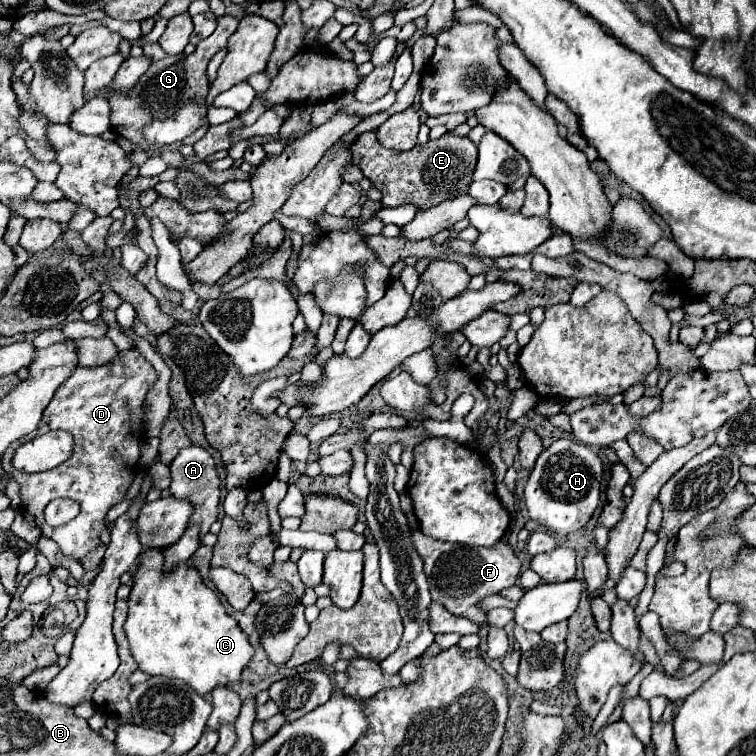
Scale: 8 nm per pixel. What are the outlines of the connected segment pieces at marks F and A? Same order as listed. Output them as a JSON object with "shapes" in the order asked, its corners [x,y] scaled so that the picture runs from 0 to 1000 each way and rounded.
{"shapes":[[[[553,701],[545,704],[545,714],[548,714],[550,728],[561,738],[561,751],[569,770],[571,794],[585,796],[593,804],[593,810],[614,815],[630,825],[643,823],[643,810],[635,810],[632,799],[643,788],[661,786],[664,780],[680,775],[683,767],[688,765],[690,743],[669,714],[661,714],[648,725],[630,725],[630,722],[582,717],[569,709],[561,709]]],[[[254,587],[235,598],[235,603],[225,614],[225,622],[228,622],[225,653],[233,659],[249,659],[257,667],[251,693],[265,693],[265,709],[270,709],[278,701],[278,696],[288,688],[288,667],[291,667],[291,630],[286,624],[286,611],[280,601],[272,593]]]]}

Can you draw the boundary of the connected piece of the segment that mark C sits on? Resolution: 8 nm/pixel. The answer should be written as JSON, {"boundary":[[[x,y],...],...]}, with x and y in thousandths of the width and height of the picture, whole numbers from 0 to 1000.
{"boundary":[[[196,725],[188,749],[177,757],[164,836],[188,889],[238,897],[267,921],[286,907],[315,902],[336,865],[328,841],[291,799],[288,786],[267,770],[251,743],[241,743],[225,757],[217,754],[214,725]]]}

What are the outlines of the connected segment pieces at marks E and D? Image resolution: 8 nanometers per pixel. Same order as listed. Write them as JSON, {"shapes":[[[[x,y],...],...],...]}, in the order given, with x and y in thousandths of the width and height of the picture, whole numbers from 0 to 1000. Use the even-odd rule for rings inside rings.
{"shapes":[[[[489,172],[466,188],[466,214],[479,225],[492,246],[505,254],[505,270],[513,275],[548,270],[553,278],[566,278],[587,265],[598,265],[619,254],[632,212],[632,196],[619,180],[601,180],[598,175],[590,175],[579,185],[566,185],[550,196],[540,201],[505,196],[495,172]]],[[[180,460],[161,466],[156,479],[140,484],[130,487],[103,484],[98,495],[74,516],[69,532],[61,537],[56,548],[50,566],[32,577],[29,582],[24,582],[24,587],[16,585],[3,601],[5,624],[13,627],[26,643],[29,675],[45,683],[56,706],[61,712],[69,712],[79,722],[82,733],[106,741],[132,720],[132,704],[138,698],[138,685],[143,675],[164,659],[169,643],[175,640],[175,630],[185,606],[185,585],[190,582],[188,571],[190,526],[204,505],[206,505],[204,487]],[[66,569],[87,569],[95,574],[98,579],[95,603],[79,616],[50,627],[24,624],[21,619],[16,619],[19,595],[32,585]],[[77,656],[103,661],[106,680],[90,693],[69,698],[58,688],[58,672],[66,661]]]]}

